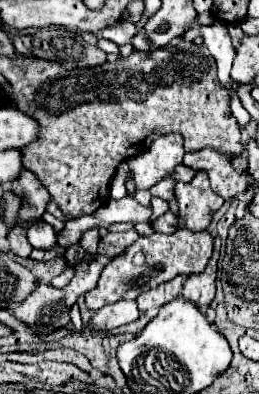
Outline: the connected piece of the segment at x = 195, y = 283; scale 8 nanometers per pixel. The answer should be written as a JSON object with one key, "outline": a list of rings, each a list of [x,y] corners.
{"outline":[[[215,238],[215,248],[213,248],[213,256],[207,264],[207,268],[203,270],[203,274],[199,276],[189,276],[191,284],[183,286],[181,296],[195,302],[197,306],[205,306],[213,300],[215,296],[215,278],[217,278],[217,258],[219,258],[219,248],[221,248],[221,240]]]}

